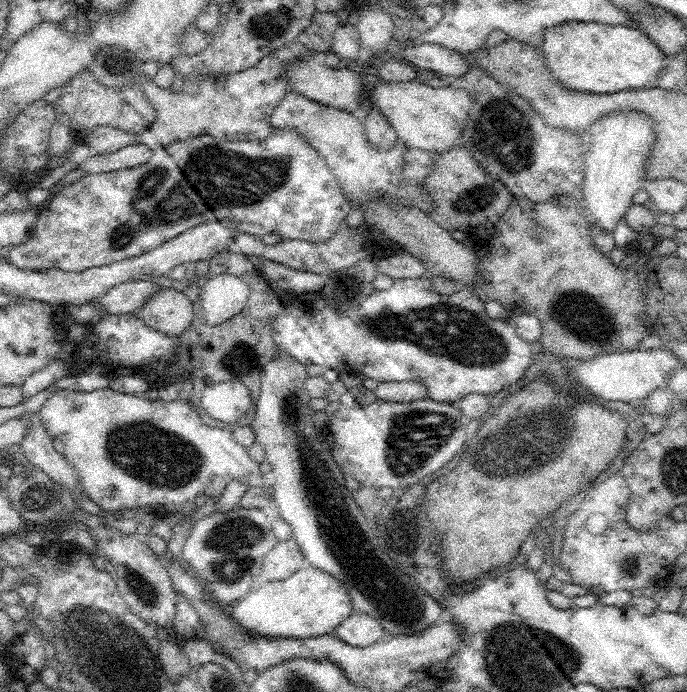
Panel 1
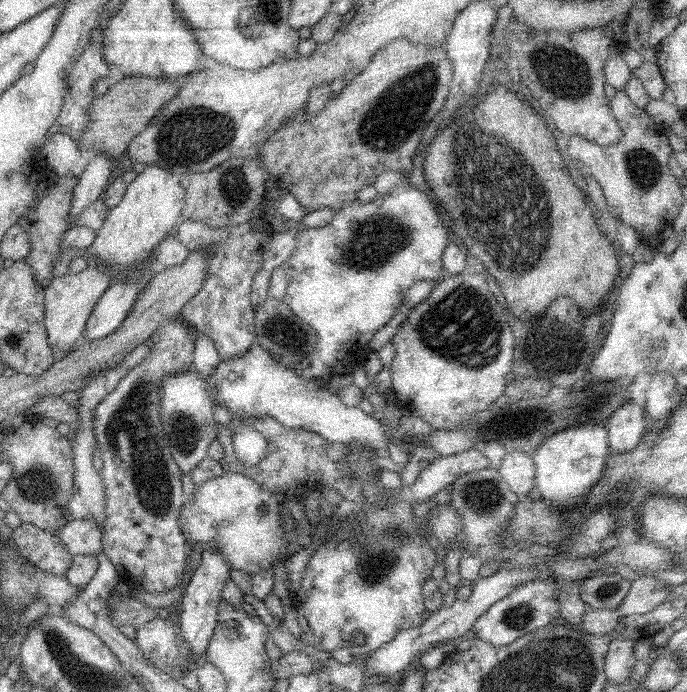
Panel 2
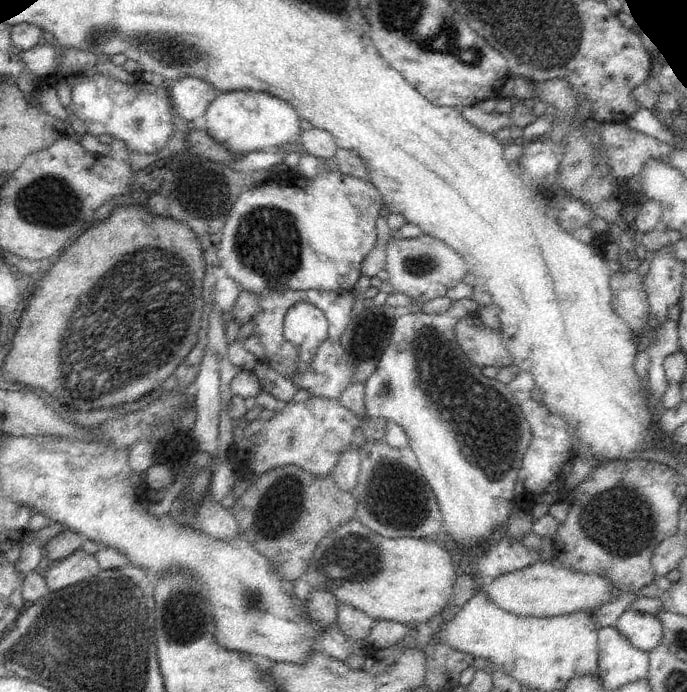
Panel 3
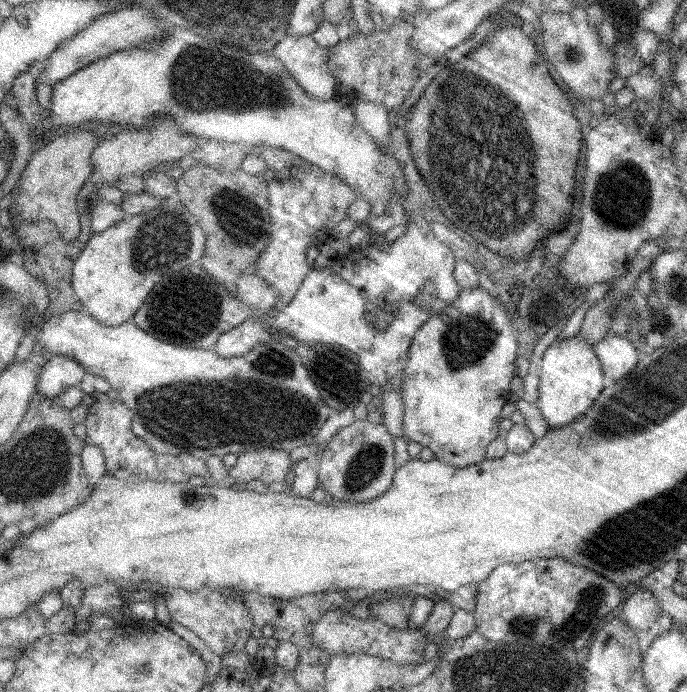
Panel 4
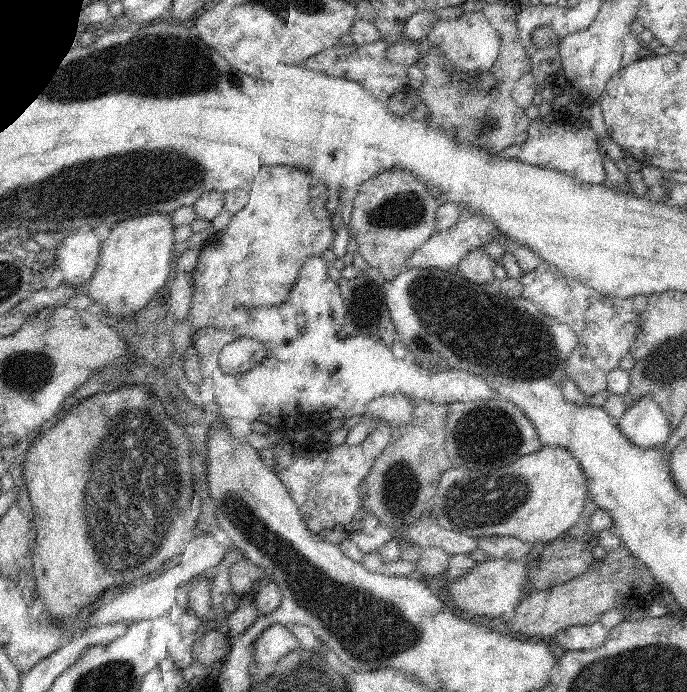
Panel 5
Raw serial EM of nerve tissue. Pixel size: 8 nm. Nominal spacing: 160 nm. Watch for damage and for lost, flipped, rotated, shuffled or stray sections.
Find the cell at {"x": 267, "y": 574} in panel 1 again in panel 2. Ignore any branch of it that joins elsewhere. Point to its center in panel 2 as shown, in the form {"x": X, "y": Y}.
{"x": 516, "y": 468}

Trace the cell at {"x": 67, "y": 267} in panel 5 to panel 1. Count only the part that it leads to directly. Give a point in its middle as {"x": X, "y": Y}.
{"x": 361, "y": 630}

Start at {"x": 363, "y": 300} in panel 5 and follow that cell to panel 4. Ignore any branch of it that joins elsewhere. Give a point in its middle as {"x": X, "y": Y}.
{"x": 341, "y": 380}

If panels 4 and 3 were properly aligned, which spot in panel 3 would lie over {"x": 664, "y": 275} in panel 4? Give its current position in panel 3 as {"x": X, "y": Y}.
{"x": 91, "y": 115}

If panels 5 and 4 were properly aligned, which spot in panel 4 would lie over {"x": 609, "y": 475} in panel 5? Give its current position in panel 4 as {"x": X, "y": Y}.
{"x": 58, "y": 327}

